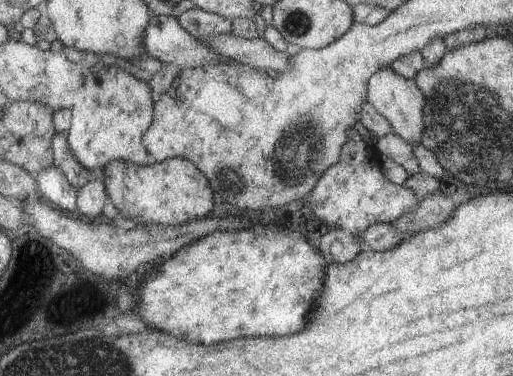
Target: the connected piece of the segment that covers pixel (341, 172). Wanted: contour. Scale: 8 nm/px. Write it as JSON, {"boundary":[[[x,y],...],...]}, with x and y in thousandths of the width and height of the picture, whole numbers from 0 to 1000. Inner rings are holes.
{"boundary":[[[690,338],[678,343],[678,375],[667,388],[663,428],[645,439],[610,497],[596,532],[612,572],[651,604],[698,630],[710,609],[776,582],[784,566],[815,551],[813,519],[786,492],[760,484],[745,460],[741,412],[706,370]]]}

